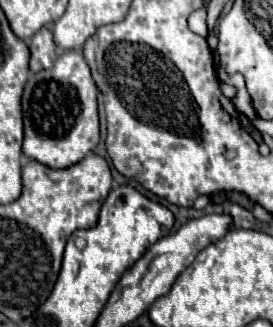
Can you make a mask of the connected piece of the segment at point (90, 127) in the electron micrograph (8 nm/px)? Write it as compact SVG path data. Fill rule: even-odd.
M65 50L55 60L51 70L29 74L21 104L25 124L25 156L49 168L67 168L71 164L77 164L99 144L97 86L79 50Z

